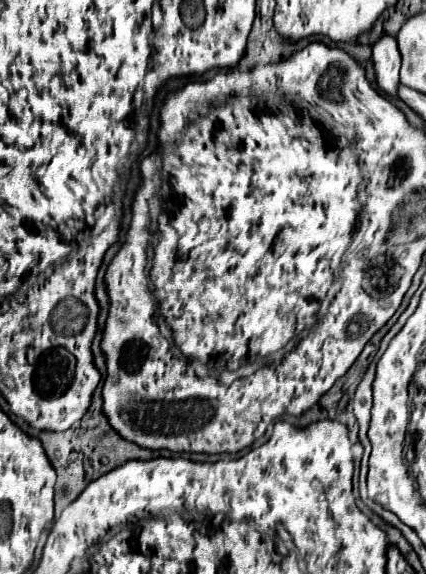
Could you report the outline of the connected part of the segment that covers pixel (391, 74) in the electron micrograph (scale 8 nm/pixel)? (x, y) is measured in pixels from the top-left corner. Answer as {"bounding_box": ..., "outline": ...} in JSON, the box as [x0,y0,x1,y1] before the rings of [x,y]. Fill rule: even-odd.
{"bounding_box":[373,35,401,95],"outline":[[[385,35],[373,45],[373,63],[377,73],[377,85],[389,95],[397,95],[401,55],[395,37]]]}

